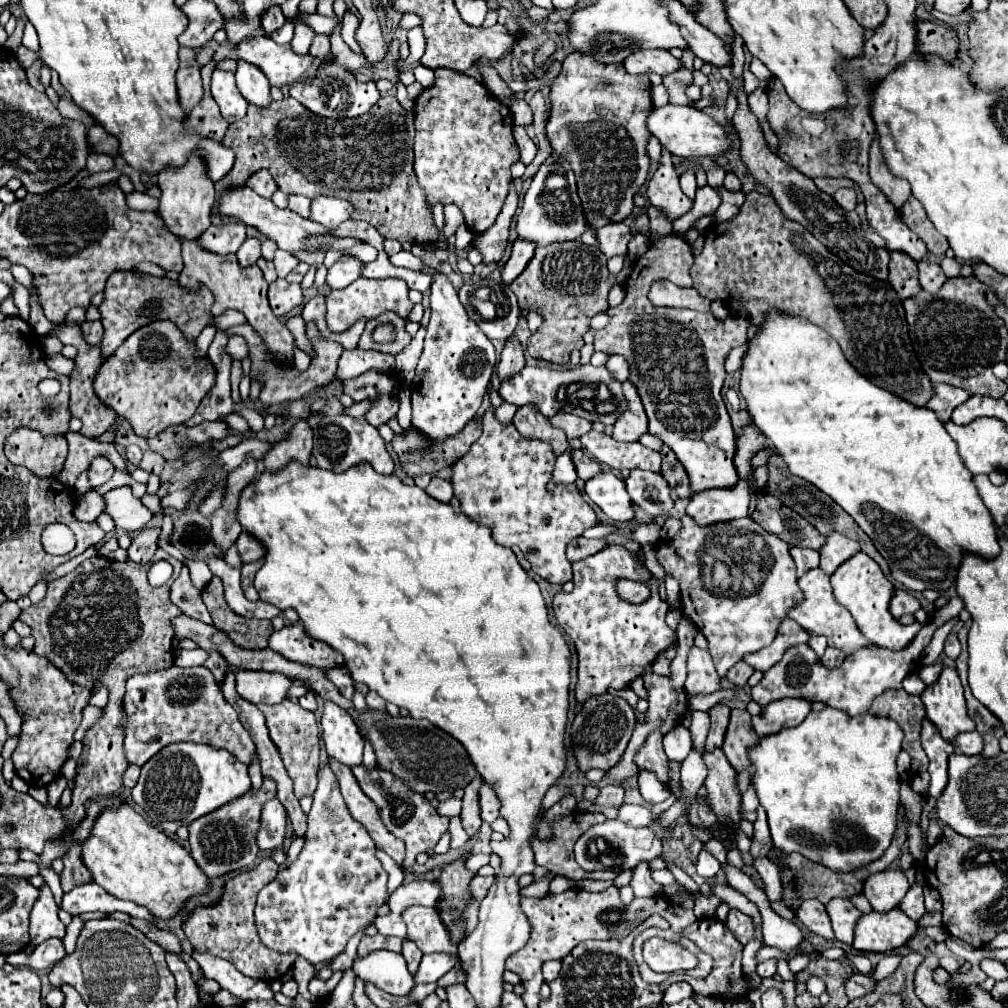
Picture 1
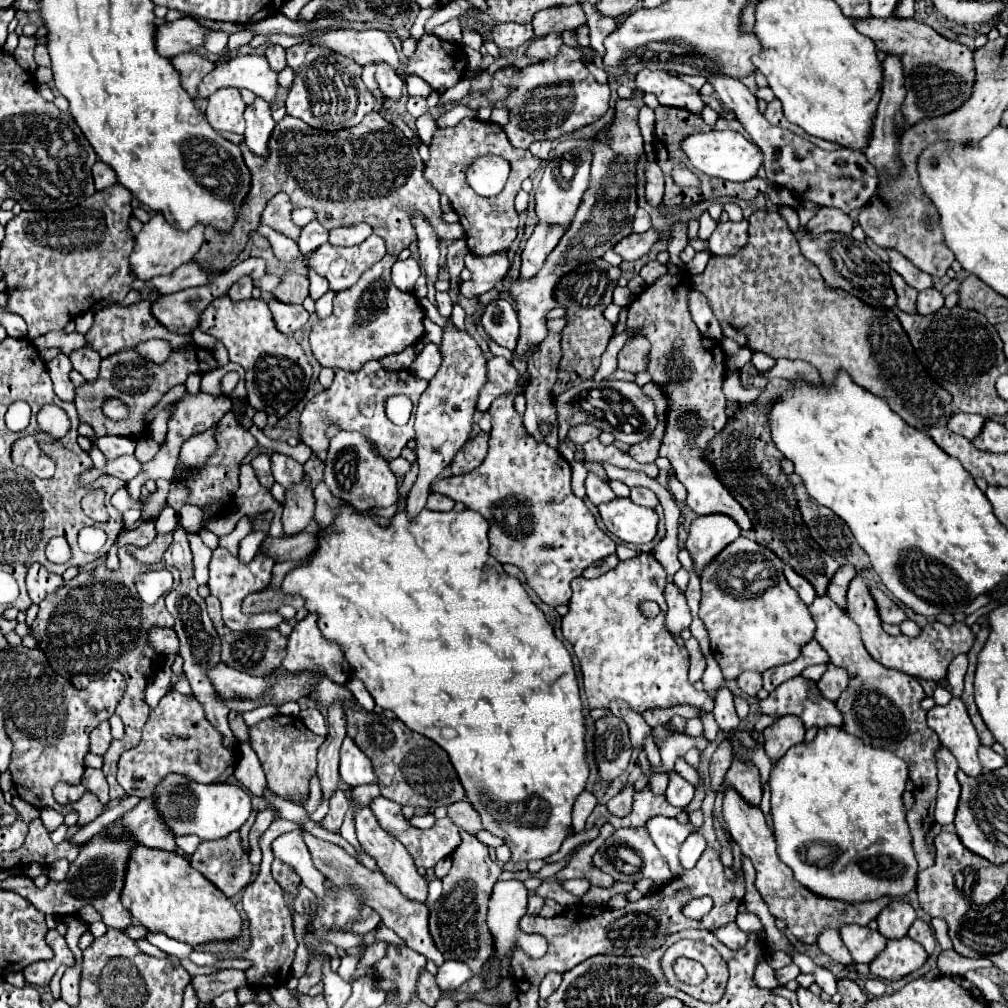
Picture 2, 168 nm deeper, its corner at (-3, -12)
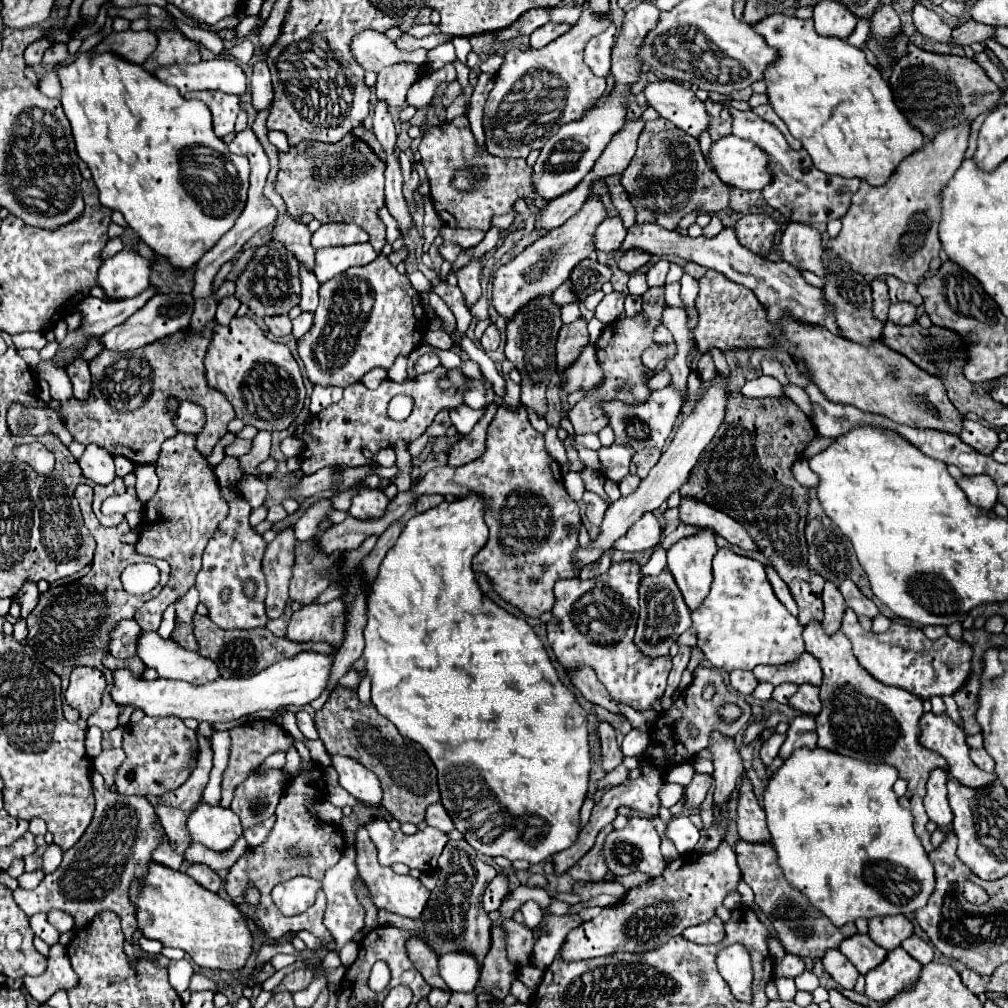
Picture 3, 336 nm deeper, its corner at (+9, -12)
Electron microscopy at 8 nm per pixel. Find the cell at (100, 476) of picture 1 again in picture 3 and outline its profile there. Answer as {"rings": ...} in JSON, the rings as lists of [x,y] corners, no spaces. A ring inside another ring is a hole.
{"rings":[[[124,492],[124,494],[120,494],[120,496],[110,496],[110,498],[106,498],[100,510],[102,510],[102,514],[114,514],[114,512],[128,514],[128,512],[140,510],[140,502],[138,502],[136,496]]]}

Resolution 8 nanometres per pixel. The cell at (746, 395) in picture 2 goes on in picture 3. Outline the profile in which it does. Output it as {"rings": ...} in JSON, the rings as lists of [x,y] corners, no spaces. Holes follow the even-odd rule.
{"rings":[[[793,383],[782,387],[784,393],[808,416],[812,415],[810,400],[804,390]]]}

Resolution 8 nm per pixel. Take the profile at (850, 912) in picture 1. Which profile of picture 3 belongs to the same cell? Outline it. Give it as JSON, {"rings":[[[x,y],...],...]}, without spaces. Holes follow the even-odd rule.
{"rings":[[[854,934],[852,938],[842,940],[838,950],[856,966],[860,974],[866,974],[868,970],[878,966],[886,956],[886,950],[876,946],[868,934]]]}

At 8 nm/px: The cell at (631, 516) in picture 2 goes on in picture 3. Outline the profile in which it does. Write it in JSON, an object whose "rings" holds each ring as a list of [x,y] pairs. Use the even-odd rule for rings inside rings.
{"rings":[[[646,512],[638,522],[634,522],[628,532],[616,540],[614,548],[616,550],[626,550],[626,552],[638,552],[638,550],[648,550],[654,548],[660,542],[662,536],[662,524],[658,518],[650,512]]]}

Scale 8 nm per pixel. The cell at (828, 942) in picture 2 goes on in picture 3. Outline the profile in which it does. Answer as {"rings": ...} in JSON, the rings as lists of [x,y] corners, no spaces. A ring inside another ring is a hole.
{"rings":[[[826,950],[822,956],[822,964],[824,964],[826,972],[842,988],[854,988],[856,978],[858,978],[858,970],[848,962],[848,958],[844,954],[840,954],[840,950]]]}

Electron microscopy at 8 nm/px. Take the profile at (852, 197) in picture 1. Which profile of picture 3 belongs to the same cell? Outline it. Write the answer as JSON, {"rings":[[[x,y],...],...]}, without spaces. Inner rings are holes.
{"rings":[[[790,222],[778,242],[778,250],[782,254],[782,260],[790,262],[796,268],[812,270],[816,276],[824,276],[828,270],[820,260],[820,250],[824,250],[822,232],[808,224]]]}

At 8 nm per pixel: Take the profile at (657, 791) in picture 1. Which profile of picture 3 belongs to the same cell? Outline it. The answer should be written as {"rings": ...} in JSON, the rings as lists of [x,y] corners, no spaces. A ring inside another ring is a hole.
{"rings":[[[630,730],[624,738],[622,752],[624,752],[624,756],[638,756],[638,752],[644,752],[644,748],[648,748],[648,744],[650,744],[650,734],[648,732]]]}

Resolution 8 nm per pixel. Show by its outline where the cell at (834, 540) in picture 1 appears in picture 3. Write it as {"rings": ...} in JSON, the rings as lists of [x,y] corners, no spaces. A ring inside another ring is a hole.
{"rings":[[[826,582],[824,592],[822,592],[822,602],[824,602],[822,626],[824,626],[824,630],[828,630],[828,634],[834,634],[840,628],[844,606],[846,606],[846,602],[834,582]]]}

